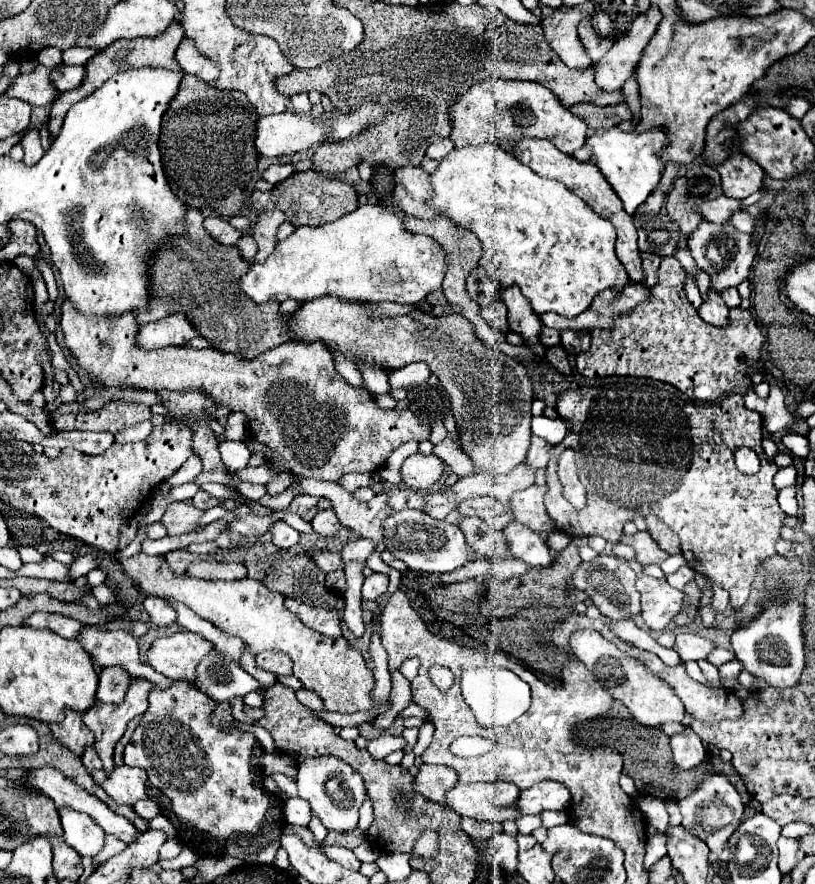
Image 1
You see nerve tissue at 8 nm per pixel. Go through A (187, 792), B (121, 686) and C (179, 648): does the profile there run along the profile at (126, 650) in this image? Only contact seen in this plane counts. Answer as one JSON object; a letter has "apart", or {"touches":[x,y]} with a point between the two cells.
{"A":{"touches":[163,688]},"B":{"touches":[118,664]},"C":{"touches":[160,672]}}

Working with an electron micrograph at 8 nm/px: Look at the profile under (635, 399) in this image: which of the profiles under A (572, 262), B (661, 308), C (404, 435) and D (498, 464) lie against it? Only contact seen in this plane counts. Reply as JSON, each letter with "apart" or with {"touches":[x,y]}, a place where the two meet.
{"A":"apart","B":{"touches":[697,401]},"C":"apart","D":{"touches":[544,502]}}

